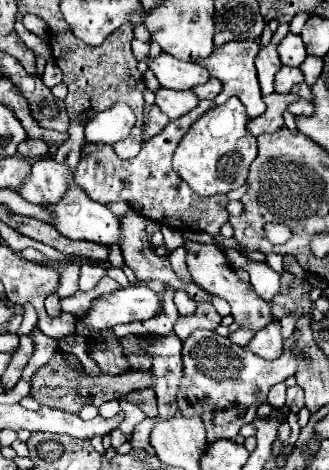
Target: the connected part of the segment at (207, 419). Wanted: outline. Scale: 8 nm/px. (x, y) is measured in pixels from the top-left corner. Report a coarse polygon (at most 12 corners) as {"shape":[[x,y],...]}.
{"shape":[[216,331],[184,341],[180,413],[236,437],[308,355],[268,361]]}

